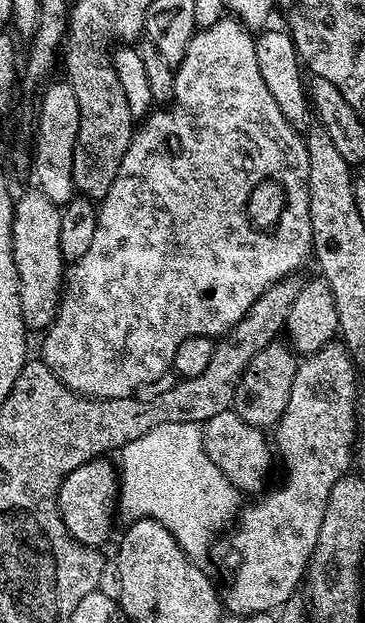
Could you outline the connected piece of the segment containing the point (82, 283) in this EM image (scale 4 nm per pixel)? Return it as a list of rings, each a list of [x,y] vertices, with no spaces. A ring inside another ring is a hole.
[[[223,17],[222,19],[216,21],[211,27],[203,27],[201,29],[195,30],[192,41],[188,45],[186,50],[186,56],[176,64],[176,70],[174,73],[174,100],[170,104],[163,106],[161,109],[151,110],[150,114],[146,116],[145,119],[141,120],[140,126],[135,130],[132,141],[128,145],[128,153],[124,153],[124,161],[120,161],[120,173],[116,177],[116,181],[112,181],[112,189],[108,189],[108,193],[100,201],[100,206],[98,207],[98,220],[96,221],[96,233],[92,237],[92,245],[88,248],[88,253],[84,253],[84,257],[80,257],[80,261],[76,264],[73,264],[69,268],[68,274],[64,279],[64,290],[62,292],[62,302],[58,304],[58,316],[54,319],[54,324],[41,336],[42,339],[42,352],[40,352],[40,358],[43,363],[48,365],[48,369],[52,373],[56,373],[58,380],[63,383],[69,391],[75,391],[77,395],[85,395],[87,399],[124,399],[130,396],[133,396],[141,387],[148,385],[148,381],[156,381],[156,377],[160,377],[164,372],[171,370],[174,366],[174,358],[176,357],[176,349],[180,349],[180,345],[184,341],[188,341],[192,337],[197,335],[205,335],[207,337],[221,337],[226,334],[226,332],[231,331],[233,327],[239,323],[240,320],[244,317],[244,313],[248,313],[248,309],[252,309],[252,305],[260,297],[260,293],[264,293],[273,283],[278,283],[282,279],[291,278],[295,273],[298,273],[298,270],[306,263],[306,258],[309,260],[312,255],[312,221],[310,220],[310,209],[308,207],[308,149],[306,148],[306,140],[304,138],[303,132],[299,128],[292,126],[288,121],[288,117],[284,117],[284,113],[280,113],[279,106],[276,105],[276,100],[273,99],[272,93],[268,89],[268,85],[264,85],[264,77],[260,77],[260,65],[256,65],[256,49],[254,48],[255,36],[251,34],[248,28],[242,24],[239,20],[233,17]],[[274,171],[274,177],[278,177],[284,185],[286,185],[286,191],[292,199],[292,205],[288,205],[288,211],[284,213],[284,223],[294,223],[294,221],[302,221],[302,231],[288,231],[286,237],[280,237],[282,229],[272,235],[272,227],[274,227],[274,213],[266,213],[262,217],[270,217],[270,221],[262,221],[258,223],[256,221],[256,213],[254,213],[254,201],[256,201],[256,195],[264,195],[264,209],[268,211],[268,203],[270,203],[270,177],[266,177],[268,173]],[[230,185],[236,185],[238,189],[242,187],[242,193],[238,191],[238,197],[246,195],[248,191],[248,201],[246,201],[246,207],[244,207],[244,219],[248,223],[248,229],[252,229],[256,235],[266,235],[266,237],[236,237],[236,221],[222,221],[222,199],[224,197],[232,197],[232,191],[230,191]]]

